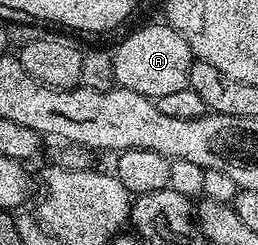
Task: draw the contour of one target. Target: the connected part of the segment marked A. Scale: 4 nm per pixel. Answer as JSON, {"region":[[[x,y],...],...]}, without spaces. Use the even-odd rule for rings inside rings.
{"region":[[[165,22],[146,24],[135,32],[130,32],[115,48],[112,48],[116,66],[116,85],[127,88],[141,96],[149,96],[158,101],[164,94],[184,90],[190,86],[190,71],[195,59],[188,42],[176,29]]]}

